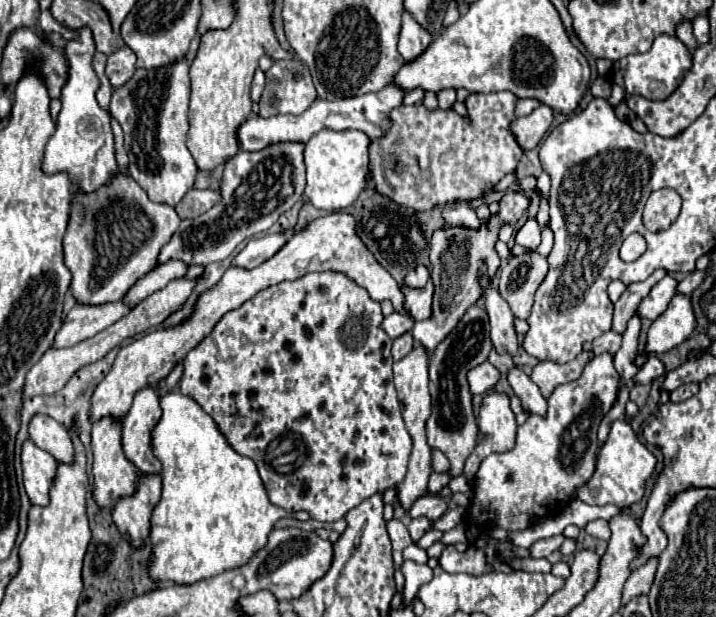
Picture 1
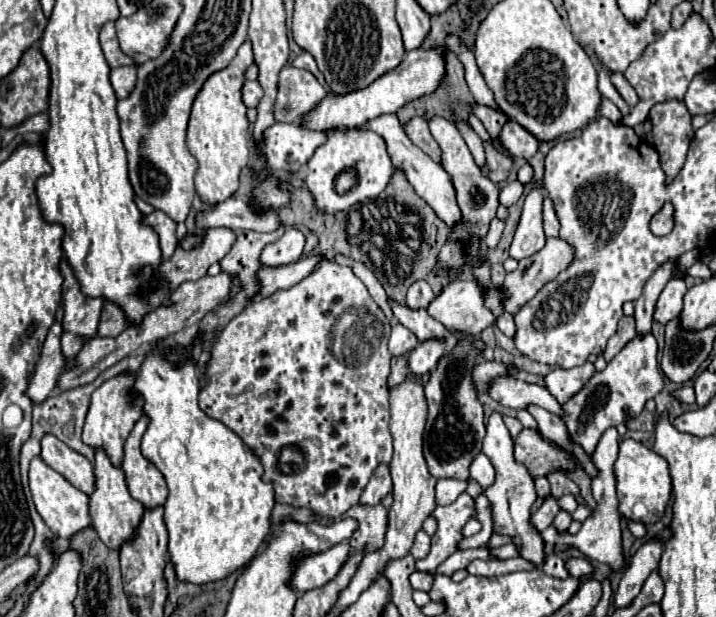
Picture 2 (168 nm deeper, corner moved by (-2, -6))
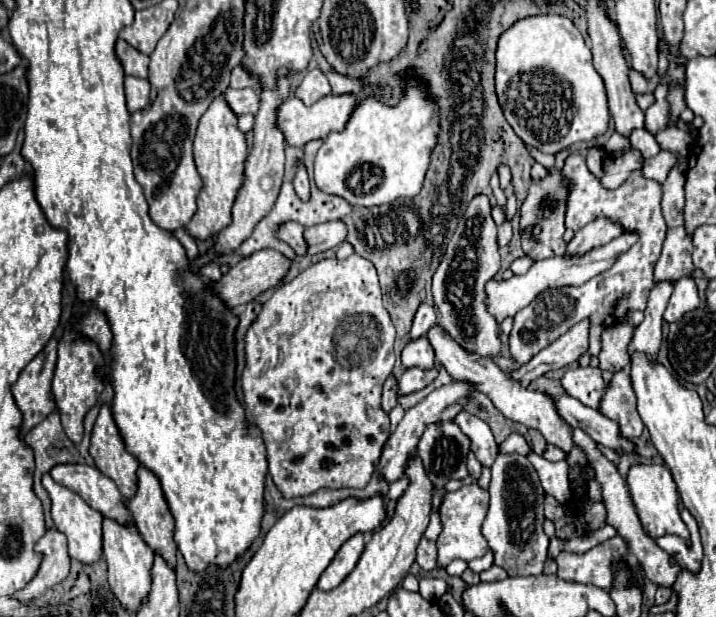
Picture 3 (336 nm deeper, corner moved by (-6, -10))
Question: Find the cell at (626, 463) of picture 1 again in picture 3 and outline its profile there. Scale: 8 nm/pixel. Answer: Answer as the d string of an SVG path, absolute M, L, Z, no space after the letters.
M637 463L629 467L627 473L627 487L631 493L631 499L635 503L637 515L641 519L643 529L653 537L661 537L665 533L675 533L679 537L689 537L689 531L679 515L679 491L675 487L671 471L663 463Z

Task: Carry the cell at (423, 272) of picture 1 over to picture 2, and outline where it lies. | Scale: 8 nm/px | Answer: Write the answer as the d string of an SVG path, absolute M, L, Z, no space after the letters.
M417 281L407 291L407 307L409 309L427 309L433 301L433 291L427 281Z

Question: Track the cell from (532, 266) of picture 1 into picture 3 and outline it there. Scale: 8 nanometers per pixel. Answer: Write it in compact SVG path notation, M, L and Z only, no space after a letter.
M595 219L575 233L575 237L567 243L565 255L587 255L587 251L603 247L603 243L611 243L611 239L617 239L619 235L621 229L611 219Z

